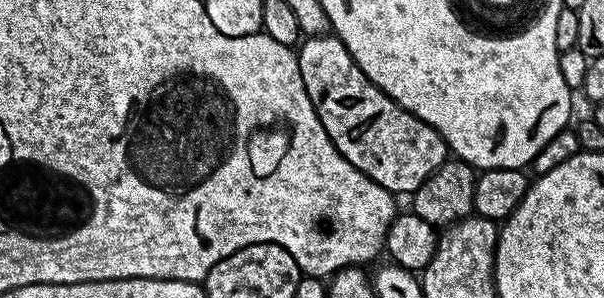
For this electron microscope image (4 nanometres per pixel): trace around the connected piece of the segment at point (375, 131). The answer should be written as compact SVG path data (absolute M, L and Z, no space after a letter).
M331 33L320 38L305 37L299 43L296 59L302 72L302 84L306 84L306 96L310 96L310 104L314 104L318 120L322 120L322 128L326 128L338 152L342 152L342 156L350 160L350 164L354 164L354 168L358 168L370 180L382 184L382 188L392 191L396 196L411 195L449 157L449 148L440 133L430 128L430 124L426 124L418 116L406 112L406 108L390 100L390 96L382 92L382 88L372 83L366 72L358 68L354 56L350 56L346 44L342 44L340 38Z

